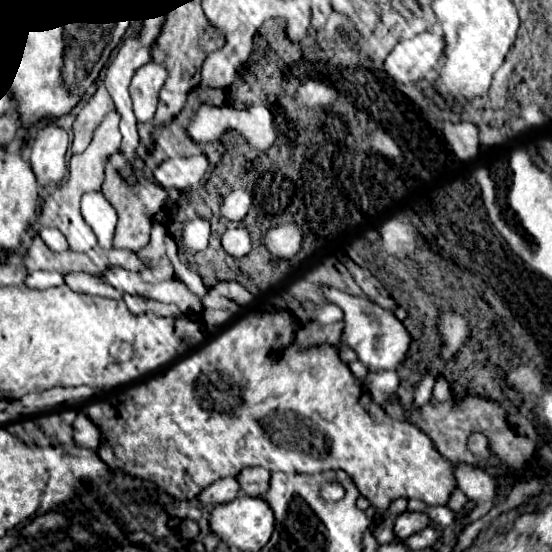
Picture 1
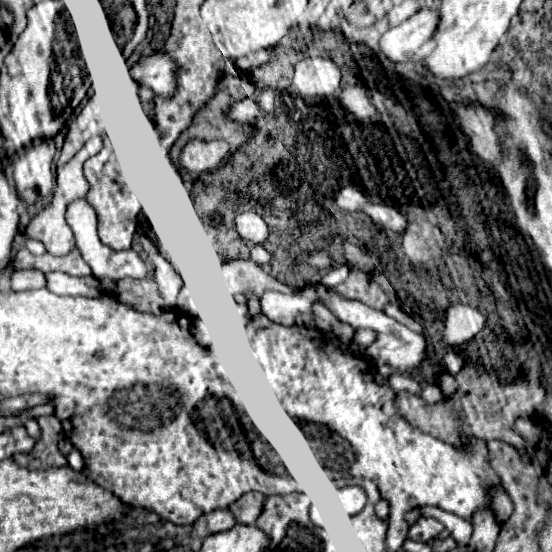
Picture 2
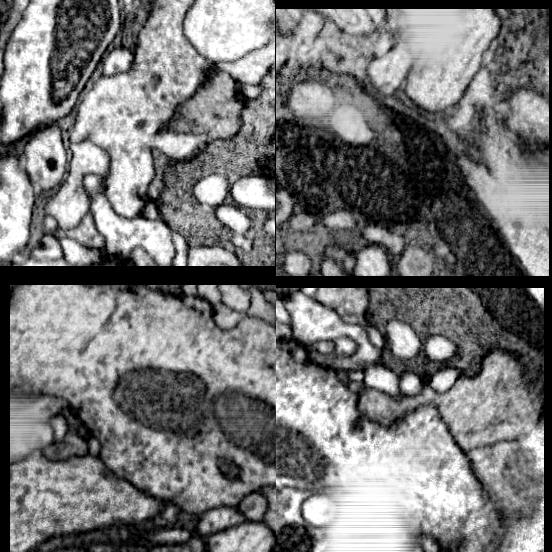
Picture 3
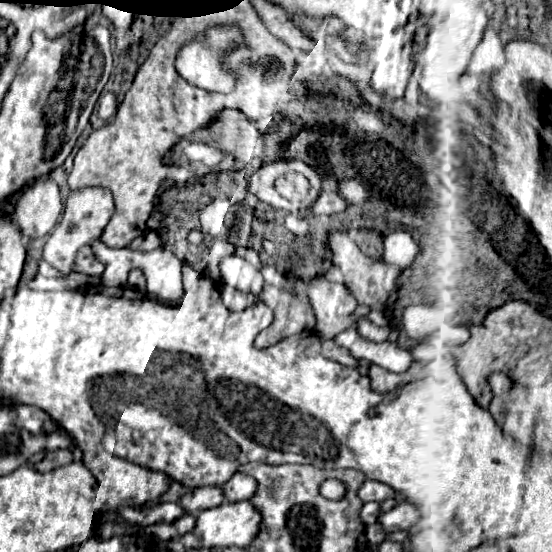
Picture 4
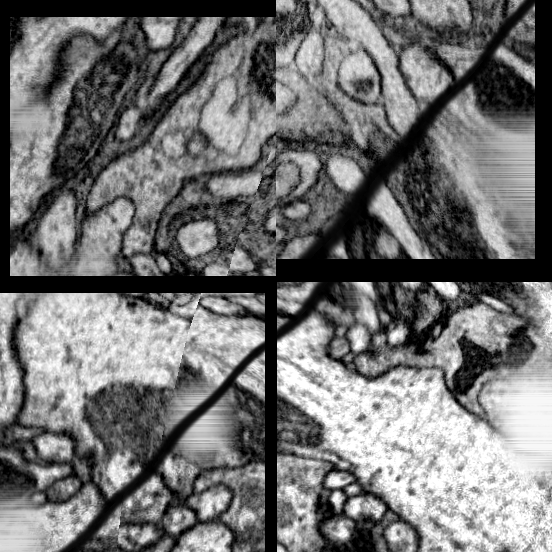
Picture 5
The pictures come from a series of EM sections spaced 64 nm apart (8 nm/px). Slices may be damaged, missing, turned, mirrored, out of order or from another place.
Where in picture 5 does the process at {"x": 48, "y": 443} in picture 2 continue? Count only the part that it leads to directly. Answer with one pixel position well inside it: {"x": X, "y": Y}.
{"x": 69, "y": 487}

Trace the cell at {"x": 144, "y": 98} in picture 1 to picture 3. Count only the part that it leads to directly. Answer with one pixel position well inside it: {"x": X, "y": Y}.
{"x": 119, "y": 61}

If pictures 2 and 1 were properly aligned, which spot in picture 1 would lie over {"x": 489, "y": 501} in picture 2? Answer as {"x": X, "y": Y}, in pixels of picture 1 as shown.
{"x": 467, "y": 493}

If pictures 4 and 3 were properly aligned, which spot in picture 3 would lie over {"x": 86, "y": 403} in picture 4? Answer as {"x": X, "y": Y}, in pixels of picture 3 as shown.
{"x": 105, "y": 394}

